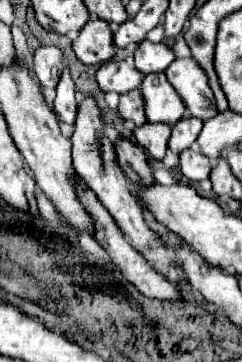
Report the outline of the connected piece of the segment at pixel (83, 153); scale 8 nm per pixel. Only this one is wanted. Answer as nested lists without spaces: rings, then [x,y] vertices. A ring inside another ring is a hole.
[[[85,96],[79,104],[71,144],[73,144],[73,168],[75,168],[75,172],[79,176],[83,176],[87,186],[91,186],[91,190],[95,190],[95,194],[99,196],[103,206],[107,206],[107,210],[111,212],[111,216],[117,222],[117,226],[123,230],[123,236],[127,238],[127,242],[131,242],[131,246],[135,246],[135,250],[143,252],[143,256],[151,262],[151,266],[155,266],[155,270],[159,270],[161,274],[167,274],[169,266],[167,266],[167,262],[163,262],[163,246],[159,246],[157,234],[143,220],[143,212],[141,212],[141,206],[139,206],[137,196],[133,192],[133,186],[117,164],[115,146],[103,130],[101,110],[99,110],[95,98],[91,98],[91,96]]]

